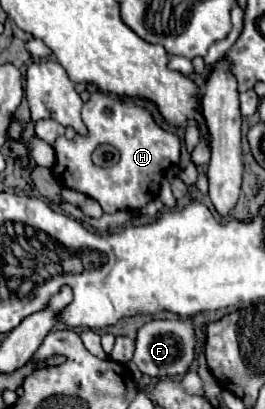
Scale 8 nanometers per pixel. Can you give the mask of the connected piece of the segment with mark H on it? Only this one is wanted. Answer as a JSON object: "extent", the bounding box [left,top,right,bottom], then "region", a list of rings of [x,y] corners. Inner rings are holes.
{"extent":[52,92,180,214],"region":[[[92,92],[90,100],[84,104],[84,124],[88,126],[86,138],[74,136],[66,140],[60,136],[54,142],[56,164],[52,172],[58,182],[94,198],[106,214],[138,210],[154,200],[160,192],[160,180],[166,168],[180,158],[180,140],[172,132],[160,128],[146,108],[138,108],[132,102],[102,92]],[[100,144],[112,144],[120,152],[120,162],[114,168],[100,168],[92,162],[92,152]]]}

